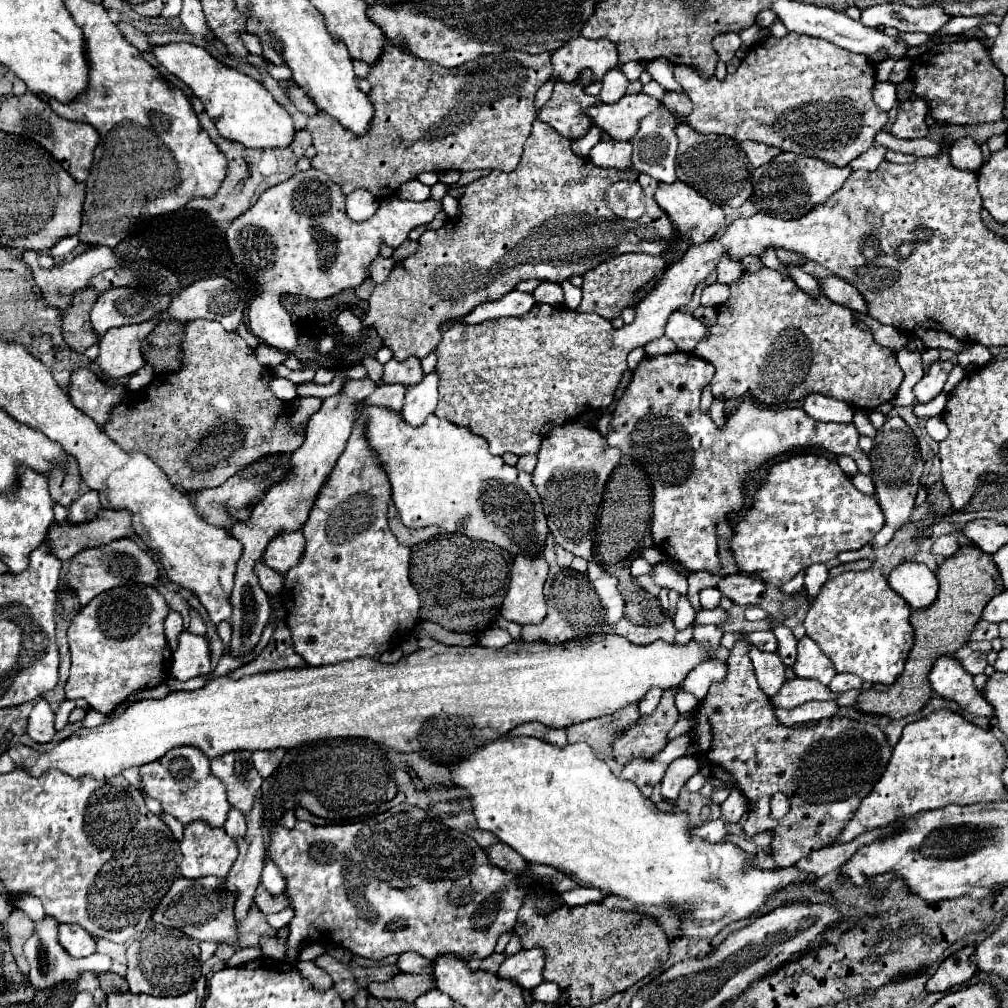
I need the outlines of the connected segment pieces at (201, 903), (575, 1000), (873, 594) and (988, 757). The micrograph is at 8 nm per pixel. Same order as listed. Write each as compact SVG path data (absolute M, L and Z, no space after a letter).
M179 877L165 897L159 901L157 909L153 911L153 923L161 923L167 927L181 929L195 941L225 941L229 945L237 945L237 921L233 917L233 895L225 889L223 881L217 877L203 877L201 881L185 881Z
M545 887L529 889L513 933L521 939L523 949L541 947L545 951L543 979L555 981L561 987L567 995L567 1005L579 1007L607 1001L615 993L621 993L647 977L669 957L669 939L665 929L657 919L635 911L607 909L601 903L589 903L589 909L581 909L581 915L575 913L575 925L569 923L569 913L555 921L533 919L563 909L569 911L573 907L569 907L559 893Z
M879 569L867 571L849 571L831 581L827 581L821 593L815 597L807 617L805 629L807 635L819 645L819 649L831 659L837 673L855 673L869 685L873 683L893 683L901 673L905 659L913 647L913 627L909 623L911 607L901 599L887 583L887 577Z
M937 711L903 729L899 745L893 749L889 765L873 791L861 801L853 819L831 845L853 841L857 835L887 827L899 817L931 811L945 805L973 805L981 801L1005 801L1001 769L1007 757L1003 745L989 729L981 729L959 713Z

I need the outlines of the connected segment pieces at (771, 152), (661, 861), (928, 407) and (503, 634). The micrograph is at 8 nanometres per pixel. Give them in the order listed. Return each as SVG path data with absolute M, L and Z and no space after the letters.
M743 141L741 147L747 153L747 157L753 163L753 167L759 167L759 165L771 161L779 153L779 149L769 147L769 145L763 145L763 143L757 143L757 141Z
M499 737L497 741L487 741L481 747L475 747L469 751L469 755L459 761L457 765L449 767L451 771L451 781L457 787L465 787L469 791L471 803L473 803L473 813L475 819L479 823L481 829L491 831L493 835L497 835L503 843L507 843L511 849L515 849L521 857L525 857L525 861L529 863L543 863L543 865L551 865L563 873L567 873L577 885L581 887L595 887L595 889L605 889L609 893L617 893L619 899L625 901L633 901L635 905L661 905L661 903L669 903L669 905L681 905L683 911L687 913L687 917L683 919L683 929L681 929L681 937L699 937L699 939L711 939L715 937L723 927L727 927L729 923L747 919L753 911L757 911L757 907L761 907L765 903L767 897L771 897L779 887L783 887L785 883L813 883L813 877L797 871L795 867L787 867L787 869L777 869L777 871L763 871L757 867L751 867L747 863L745 853L741 853L739 847L731 845L731 843L707 843L701 841L699 837L691 837L691 825L689 825L689 817L687 813L661 813L653 801L645 799L641 795L641 791L631 783L631 781L623 781L617 779L609 765L601 759L595 757L595 753L591 751L591 747L587 743L569 743L565 747L557 747L551 745L547 741L541 739L533 739L533 737Z
M939 393L929 403L917 403L915 405L915 415L917 417L937 417L937 415L943 413L945 403L947 403L947 393Z
M493 627L483 635L483 639L481 639L481 645L485 645L485 647L505 647L505 645L509 645L513 639L511 639L511 635L507 633L507 631L493 631Z

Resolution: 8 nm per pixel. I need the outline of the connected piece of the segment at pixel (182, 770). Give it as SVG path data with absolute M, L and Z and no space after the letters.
M193 747L171 749L161 761L153 761L149 765L139 767L141 777L141 793L145 797L159 799L163 809L179 819L185 825L193 821L203 821L209 827L223 827L227 821L227 813L231 809L225 797L225 785L211 773L209 759Z

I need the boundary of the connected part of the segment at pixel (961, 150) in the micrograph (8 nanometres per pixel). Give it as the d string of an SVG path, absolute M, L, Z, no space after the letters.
M965 137L965 139L959 139L951 145L949 149L949 157L951 157L951 163L957 167L957 169L965 169L965 171L977 171L981 165L983 165L983 155L981 155L981 149L979 145Z

